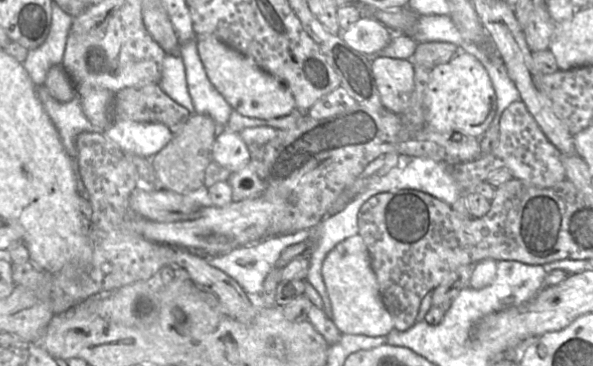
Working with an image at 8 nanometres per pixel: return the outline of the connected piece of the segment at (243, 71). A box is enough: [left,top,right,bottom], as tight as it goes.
[195,34,296,120]

